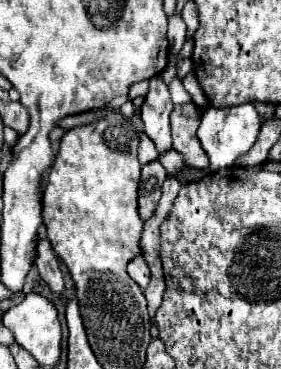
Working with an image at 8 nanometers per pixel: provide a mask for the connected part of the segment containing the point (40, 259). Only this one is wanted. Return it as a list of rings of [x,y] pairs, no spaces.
[[[44,238],[38,242],[38,256],[36,256],[36,268],[40,272],[40,278],[50,286],[54,296],[62,296],[64,290],[64,274],[58,268],[56,254],[50,246],[50,242]]]

